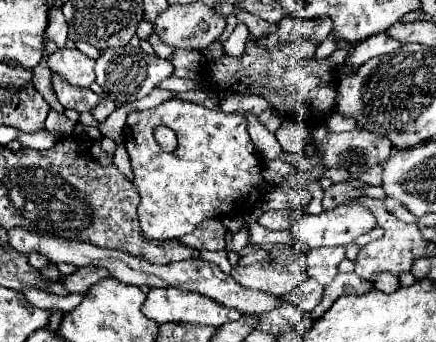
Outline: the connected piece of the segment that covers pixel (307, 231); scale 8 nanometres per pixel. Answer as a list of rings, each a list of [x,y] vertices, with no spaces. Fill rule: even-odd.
[[[341,205],[339,209],[333,211],[323,211],[321,215],[303,215],[295,225],[293,225],[293,237],[299,241],[299,245],[307,249],[319,249],[319,247],[337,247],[337,245],[349,245],[353,243],[359,235],[369,233],[371,229],[377,227],[377,221],[373,213],[363,207],[363,205]]]

